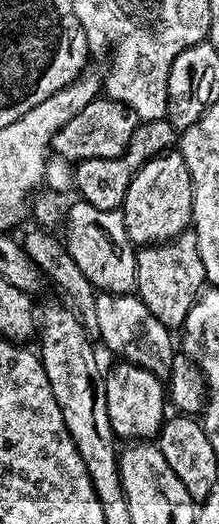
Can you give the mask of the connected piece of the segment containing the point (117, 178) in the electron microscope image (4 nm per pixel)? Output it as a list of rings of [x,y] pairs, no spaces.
[[[168,118],[146,119],[138,122],[135,133],[127,149],[119,157],[110,159],[88,159],[76,164],[73,173],[73,187],[78,191],[80,198],[86,203],[95,205],[95,209],[116,211],[125,203],[127,189],[131,189],[131,181],[147,161],[155,157],[172,152],[179,143],[179,129],[169,123]]]

